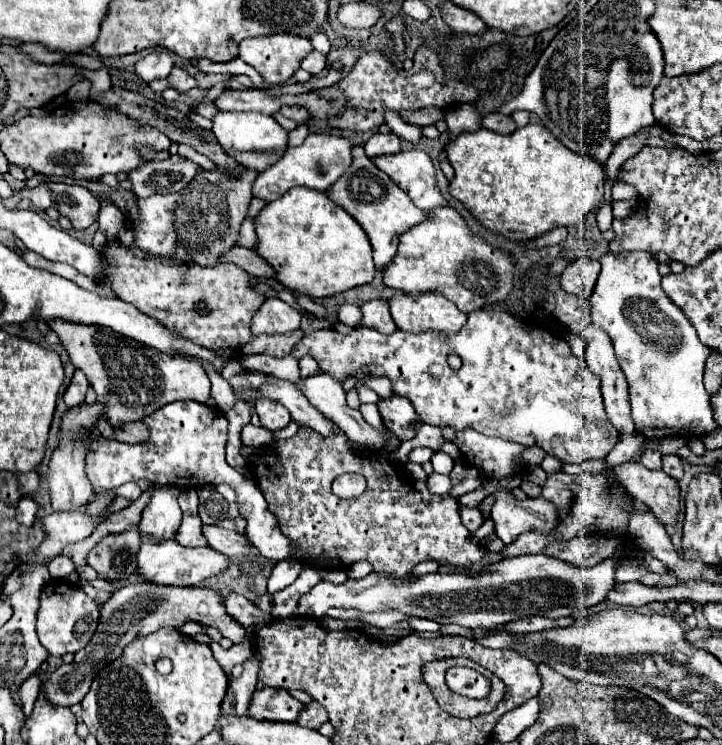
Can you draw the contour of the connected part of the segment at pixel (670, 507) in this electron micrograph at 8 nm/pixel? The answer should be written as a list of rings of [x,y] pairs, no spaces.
[[[623,463],[615,469],[621,485],[635,501],[647,505],[663,525],[675,525],[681,511],[681,487],[663,471],[651,471],[641,463]]]

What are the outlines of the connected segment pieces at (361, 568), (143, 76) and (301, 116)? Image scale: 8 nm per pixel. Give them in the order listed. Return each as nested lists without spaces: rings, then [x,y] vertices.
[[[361,561],[361,563],[351,565],[349,571],[347,571],[349,579],[363,579],[363,577],[367,577],[369,573],[371,573],[371,565],[369,565],[367,561]]]
[[[165,51],[151,53],[135,63],[135,75],[141,83],[151,83],[155,79],[167,77],[173,69],[173,59]]]
[[[283,107],[281,113],[283,113],[285,117],[289,117],[289,119],[293,119],[297,125],[303,125],[303,123],[309,119],[307,109],[303,109],[303,107]]]

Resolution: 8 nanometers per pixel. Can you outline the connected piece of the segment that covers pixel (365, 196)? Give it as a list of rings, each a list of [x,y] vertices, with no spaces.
[[[353,147],[351,169],[347,173],[343,173],[343,177],[339,177],[339,181],[335,183],[335,187],[331,187],[327,191],[327,195],[333,201],[337,201],[337,205],[347,209],[347,213],[351,213],[351,217],[355,217],[355,221],[365,229],[365,233],[371,241],[371,247],[373,247],[375,267],[379,271],[385,269],[397,255],[399,237],[405,231],[409,231],[411,227],[429,219],[427,211],[415,207],[413,201],[407,197],[407,193],[403,189],[399,189],[399,185],[391,177],[387,177],[387,173],[383,173],[379,167],[375,167],[375,163],[365,155],[363,147]]]

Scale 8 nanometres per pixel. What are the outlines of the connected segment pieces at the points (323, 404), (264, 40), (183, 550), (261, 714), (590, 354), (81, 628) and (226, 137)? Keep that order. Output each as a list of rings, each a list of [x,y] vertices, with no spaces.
[[[317,373],[315,377],[299,379],[299,387],[309,397],[311,405],[319,409],[327,419],[337,423],[353,443],[359,443],[361,447],[370,450],[383,448],[387,442],[385,435],[371,429],[363,421],[359,411],[351,409],[345,403],[345,389],[339,377],[333,377],[329,373]]]
[[[273,33],[265,37],[251,37],[239,43],[239,57],[255,67],[261,77],[271,83],[285,83],[299,69],[299,61],[311,51],[307,37],[291,33]]]
[[[141,533],[141,545],[137,551],[137,575],[147,583],[163,583],[175,587],[191,587],[205,581],[211,575],[227,569],[227,557],[209,547],[183,547],[175,539],[157,539],[153,535]]]
[[[263,687],[253,693],[249,715],[257,721],[283,721],[283,723],[295,723],[299,713],[303,711],[303,703],[291,697],[285,689],[273,689]]]
[[[589,325],[589,329],[583,331],[583,339],[587,343],[587,365],[589,369],[601,377],[601,391],[603,391],[603,399],[605,399],[605,411],[607,411],[607,419],[611,421],[611,425],[621,433],[621,435],[631,435],[635,433],[635,423],[631,419],[631,409],[629,409],[629,401],[627,401],[627,381],[623,377],[623,371],[619,367],[619,361],[613,353],[613,345],[611,339],[601,331],[595,329],[595,325]]]
[[[53,579],[45,585],[41,593],[41,607],[37,611],[39,641],[55,657],[61,657],[65,653],[77,653],[91,641],[99,617],[101,617],[101,607],[91,597],[87,597],[81,589],[65,583],[63,579]]]
[[[223,113],[213,117],[211,129],[225,151],[283,151],[287,149],[287,131],[269,115],[263,113]]]

